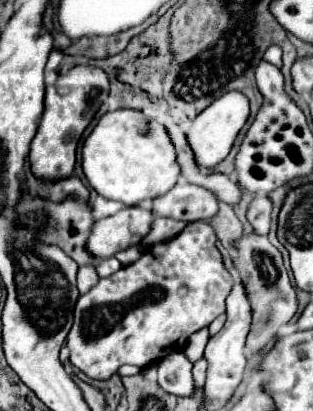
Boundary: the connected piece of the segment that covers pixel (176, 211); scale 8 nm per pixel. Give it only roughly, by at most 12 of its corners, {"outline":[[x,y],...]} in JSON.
{"outline":[[176,185],[154,199],[154,213],[186,223],[218,213],[218,197]]}

